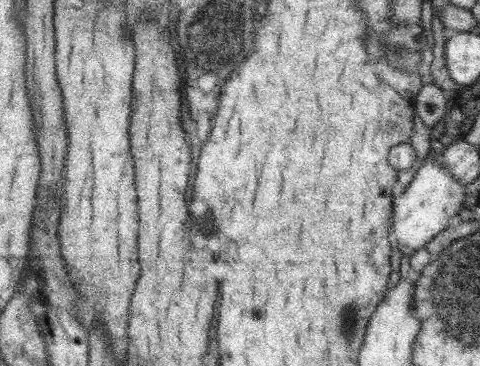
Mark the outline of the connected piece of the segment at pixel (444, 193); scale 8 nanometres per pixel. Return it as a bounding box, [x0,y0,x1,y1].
[389,158,463,257]

